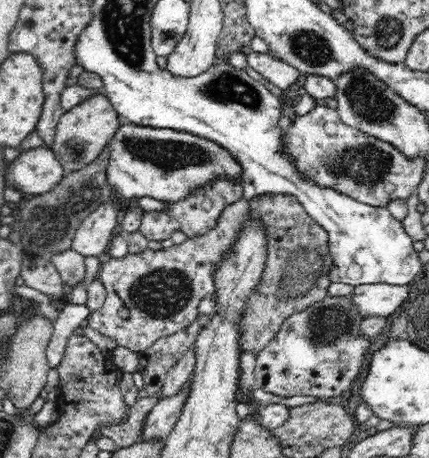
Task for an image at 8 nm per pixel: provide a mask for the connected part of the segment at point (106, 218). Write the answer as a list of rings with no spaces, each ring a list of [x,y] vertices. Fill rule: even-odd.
[[[110,202],[101,203],[76,229],[72,249],[84,257],[98,257],[107,250],[118,225],[118,209]]]

